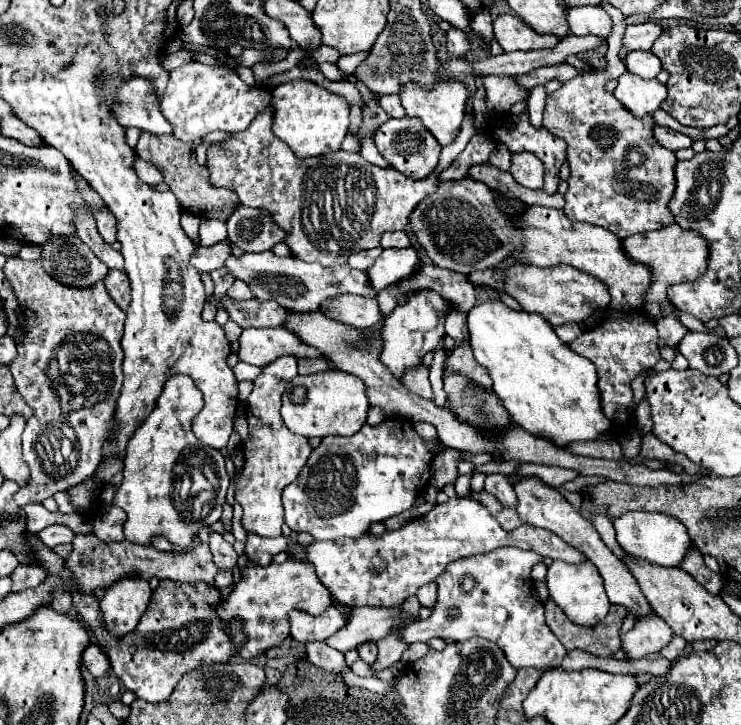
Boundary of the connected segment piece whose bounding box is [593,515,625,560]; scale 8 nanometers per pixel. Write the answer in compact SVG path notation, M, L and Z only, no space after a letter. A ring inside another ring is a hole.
M605 515L595 516L593 525L599 532L601 539L605 542L607 547L620 559L624 560L625 552L615 540L615 530L611 520Z

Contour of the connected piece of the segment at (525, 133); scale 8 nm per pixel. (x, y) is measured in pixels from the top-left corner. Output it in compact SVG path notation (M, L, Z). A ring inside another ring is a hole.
M517 102L511 108L511 114L521 116L519 124L511 130L507 130L503 124L497 124L489 130L491 138L495 142L505 142L511 152L529 150L533 152L545 166L545 186L543 190L547 194L557 192L559 184L559 168L565 162L565 142L561 142L557 136L553 136L545 128L533 128L527 118L527 102Z

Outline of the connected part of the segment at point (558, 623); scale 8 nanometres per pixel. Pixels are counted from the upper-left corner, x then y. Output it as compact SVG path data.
M553 600L545 602L545 618L547 626L551 632L559 638L559 642L567 650L583 650L593 656L603 656L609 658L617 650L621 650L621 638L619 638L619 628L623 624L623 618L627 616L627 610L621 606L611 604L609 614L601 620L601 624L585 628L585 626L575 626L571 624L565 614L555 606Z

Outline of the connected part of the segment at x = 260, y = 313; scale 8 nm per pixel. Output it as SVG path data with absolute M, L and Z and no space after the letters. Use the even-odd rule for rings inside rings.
M223 298L223 304L229 310L229 318L235 320L241 328L277 328L283 326L287 316L287 310L277 302L235 302Z

